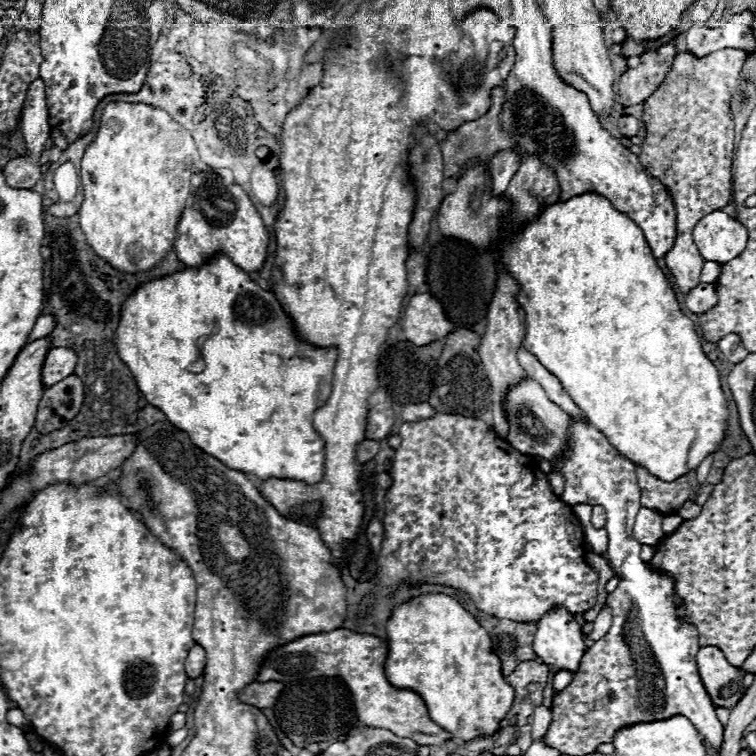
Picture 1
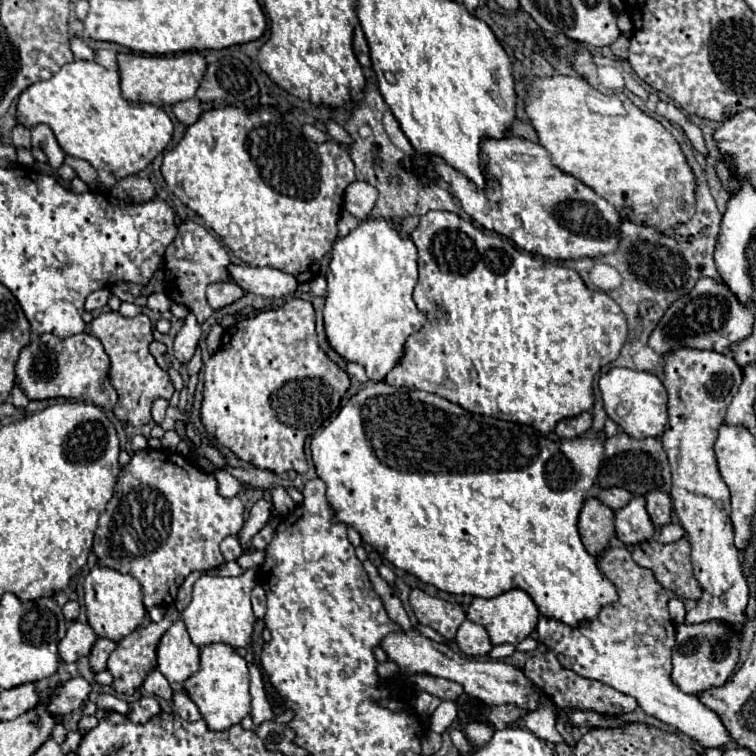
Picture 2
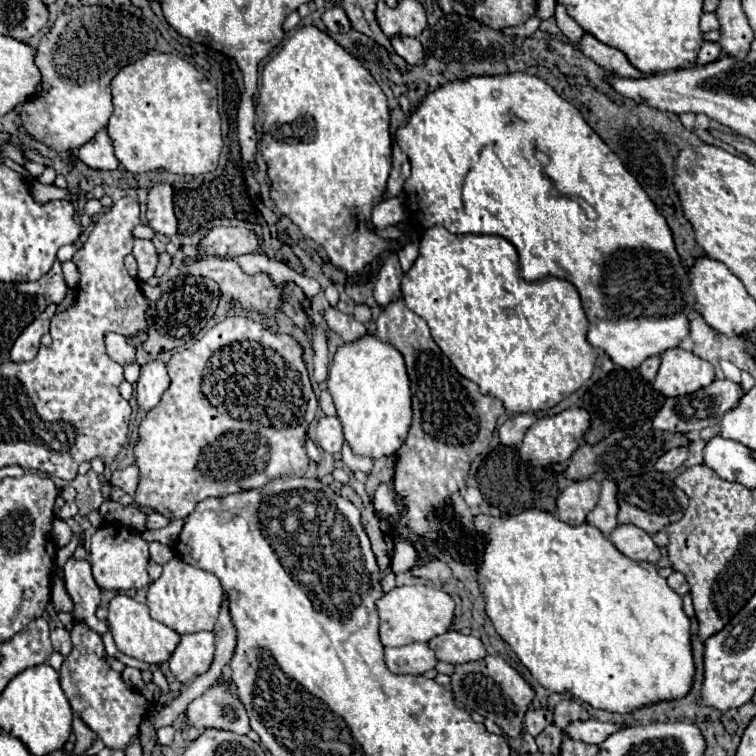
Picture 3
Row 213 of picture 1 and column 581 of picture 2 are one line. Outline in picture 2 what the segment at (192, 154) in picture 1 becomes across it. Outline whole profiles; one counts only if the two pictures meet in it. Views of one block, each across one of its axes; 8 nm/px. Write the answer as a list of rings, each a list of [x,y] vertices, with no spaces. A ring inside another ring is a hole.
[[[554,74],[548,78],[534,78],[528,84],[524,110],[538,134],[540,146],[550,152],[552,164],[590,186],[598,196],[608,200],[622,218],[634,224],[652,226],[656,230],[668,230],[688,222],[694,214],[694,174],[678,142],[658,120],[636,108],[624,94],[614,94],[608,98],[580,76]]]

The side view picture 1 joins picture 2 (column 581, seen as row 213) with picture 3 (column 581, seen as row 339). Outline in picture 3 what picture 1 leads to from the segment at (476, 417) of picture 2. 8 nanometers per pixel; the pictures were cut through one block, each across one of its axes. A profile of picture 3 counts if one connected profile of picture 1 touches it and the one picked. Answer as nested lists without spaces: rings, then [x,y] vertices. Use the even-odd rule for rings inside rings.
[[[528,508],[520,514],[502,514],[502,516],[488,516],[480,514],[472,518],[474,532],[484,536],[484,546],[480,554],[478,564],[478,582],[482,584],[484,600],[486,600],[486,614],[492,620],[496,632],[502,636],[502,640],[514,650],[514,654],[520,658],[520,662],[532,672],[532,676],[548,690],[558,694],[570,694],[572,698],[578,698],[582,702],[588,702],[592,708],[608,710],[608,712],[632,712],[640,706],[660,702],[660,700],[674,700],[682,698],[694,678],[694,660],[692,660],[692,646],[690,646],[690,620],[682,610],[682,598],[670,590],[666,580],[658,574],[656,566],[650,562],[634,562],[626,558],[622,552],[616,550],[616,546],[596,528],[590,524],[570,526],[562,522],[560,518],[552,516],[546,510]]]

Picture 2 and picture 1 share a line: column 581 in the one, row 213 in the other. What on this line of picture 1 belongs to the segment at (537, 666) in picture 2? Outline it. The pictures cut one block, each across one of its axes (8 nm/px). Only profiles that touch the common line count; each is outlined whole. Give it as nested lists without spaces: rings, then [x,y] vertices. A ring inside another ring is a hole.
[[[736,48],[716,50],[704,58],[680,52],[658,90],[642,102],[646,134],[638,158],[646,172],[666,186],[676,206],[678,236],[674,248],[664,256],[664,260],[682,294],[700,284],[700,272],[704,266],[692,240],[694,224],[706,216],[706,212],[724,208],[732,200],[730,168],[734,160],[734,122],[730,100],[732,96],[746,96],[738,90],[738,72],[746,54],[748,52]]]

